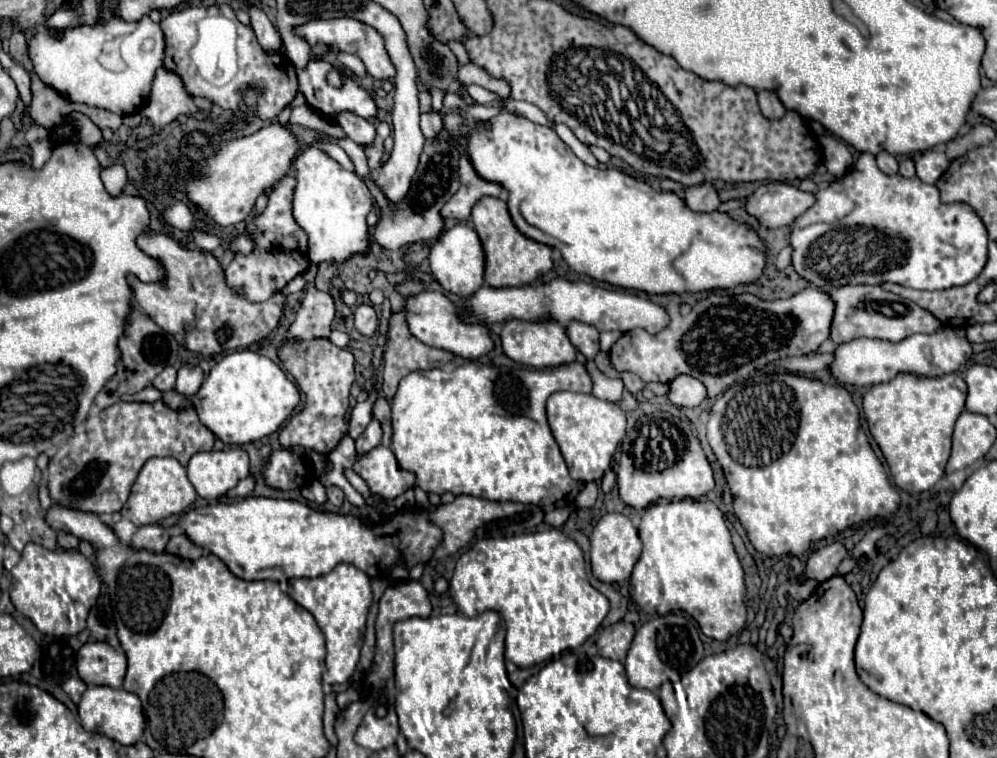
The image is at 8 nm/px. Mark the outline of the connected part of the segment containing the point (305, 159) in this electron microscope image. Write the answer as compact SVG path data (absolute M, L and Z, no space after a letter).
M306 148L298 158L294 160L296 166L296 190L294 190L294 208L292 214L296 222L304 228L308 234L308 258L312 262L346 262L356 254L368 254L370 246L370 232L366 224L366 216L372 210L372 194L362 178L356 176L356 172L344 170L336 160L332 160L328 154L324 154L320 148Z

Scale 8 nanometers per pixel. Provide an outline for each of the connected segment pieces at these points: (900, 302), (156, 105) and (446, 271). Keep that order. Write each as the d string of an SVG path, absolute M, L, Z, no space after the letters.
M850 284L850 286L836 288L830 294L836 302L830 338L836 344L844 344L844 342L850 342L856 338L880 338L880 340L888 340L888 342L900 342L916 332L934 334L944 328L944 324L932 312L920 308L912 300L900 298L898 294L884 292L880 286Z
M160 66L156 70L152 92L148 104L142 110L142 116L152 120L156 130L162 130L168 122L172 122L180 114L192 114L198 108L192 102L192 96L186 92L180 76L176 72Z
M456 224L454 228L444 230L436 244L430 248L430 268L446 292L452 292L462 298L468 298L474 292L478 292L478 288L484 286L486 256L474 228L466 224Z

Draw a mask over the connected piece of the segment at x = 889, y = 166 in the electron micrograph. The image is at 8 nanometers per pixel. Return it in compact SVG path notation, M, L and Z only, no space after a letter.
M880 152L880 154L876 156L876 162L878 162L878 168L880 168L884 174L888 174L888 176L892 176L892 174L898 172L898 160L896 160L892 154L888 154L888 152Z

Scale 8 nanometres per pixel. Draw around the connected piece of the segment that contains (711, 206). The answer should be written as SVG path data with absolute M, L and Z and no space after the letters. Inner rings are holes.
M704 182L700 186L688 188L684 200L694 212L712 212L720 206L720 198L718 198L718 192L712 186L712 182Z

